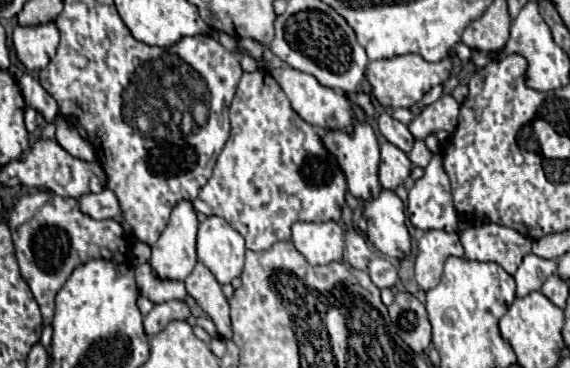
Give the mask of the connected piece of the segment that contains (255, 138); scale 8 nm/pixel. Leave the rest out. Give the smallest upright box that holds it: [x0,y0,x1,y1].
[194,70,346,250]

